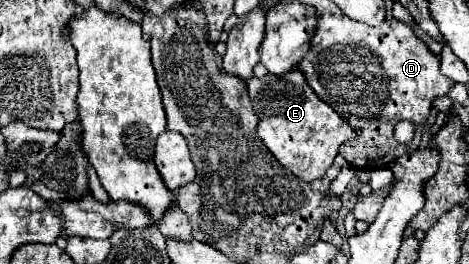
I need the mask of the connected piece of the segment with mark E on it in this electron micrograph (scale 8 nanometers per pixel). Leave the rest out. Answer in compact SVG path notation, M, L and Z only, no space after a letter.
M291 70L283 76L267 74L265 78L251 78L247 86L253 108L261 114L257 136L263 144L297 178L303 178L305 182L323 178L327 168L333 164L339 146L351 140L355 130L351 130L345 118L341 118L311 90L299 70Z

